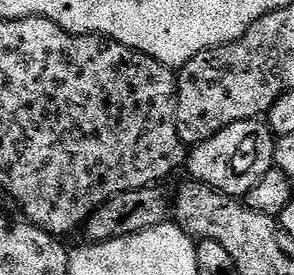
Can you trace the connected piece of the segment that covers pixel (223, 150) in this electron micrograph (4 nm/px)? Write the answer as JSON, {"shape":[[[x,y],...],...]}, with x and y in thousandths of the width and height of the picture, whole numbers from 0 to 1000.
{"shape":[[[844,429],[823,444],[786,451],[772,465],[759,465],[731,495],[718,495],[697,516],[673,516],[653,535],[636,560],[636,622],[639,644],[660,662],[687,662],[697,676],[731,684],[745,698],[759,698],[772,713],[810,727],[830,724],[837,705],[854,698],[854,684],[867,684],[867,669],[881,658],[912,618],[932,615],[929,538],[935,527],[935,491],[898,440]]]}

